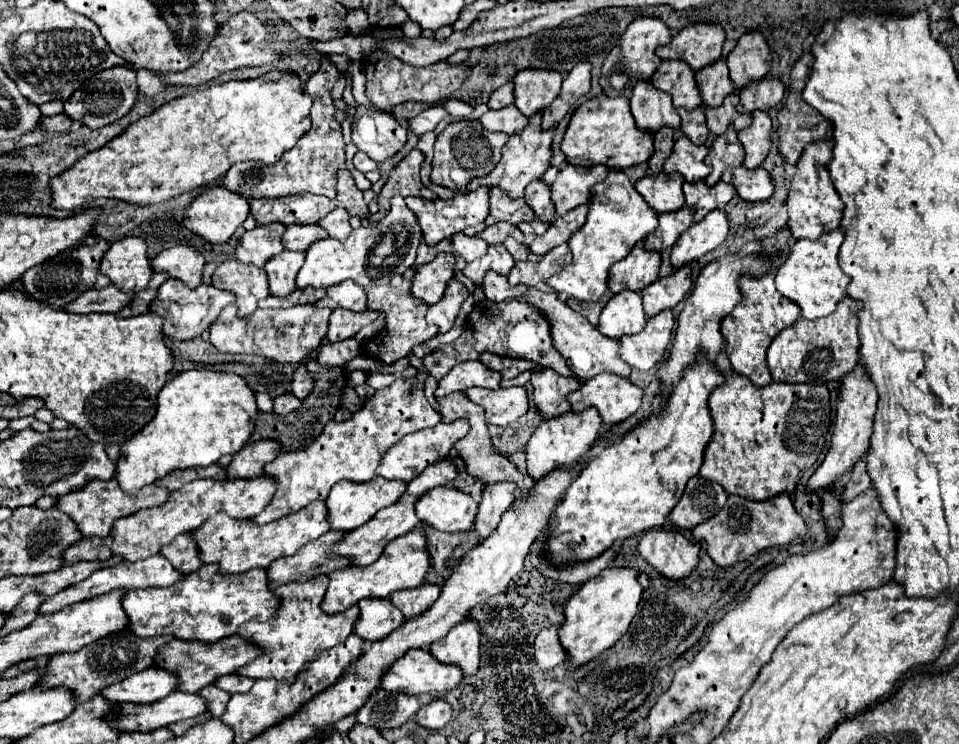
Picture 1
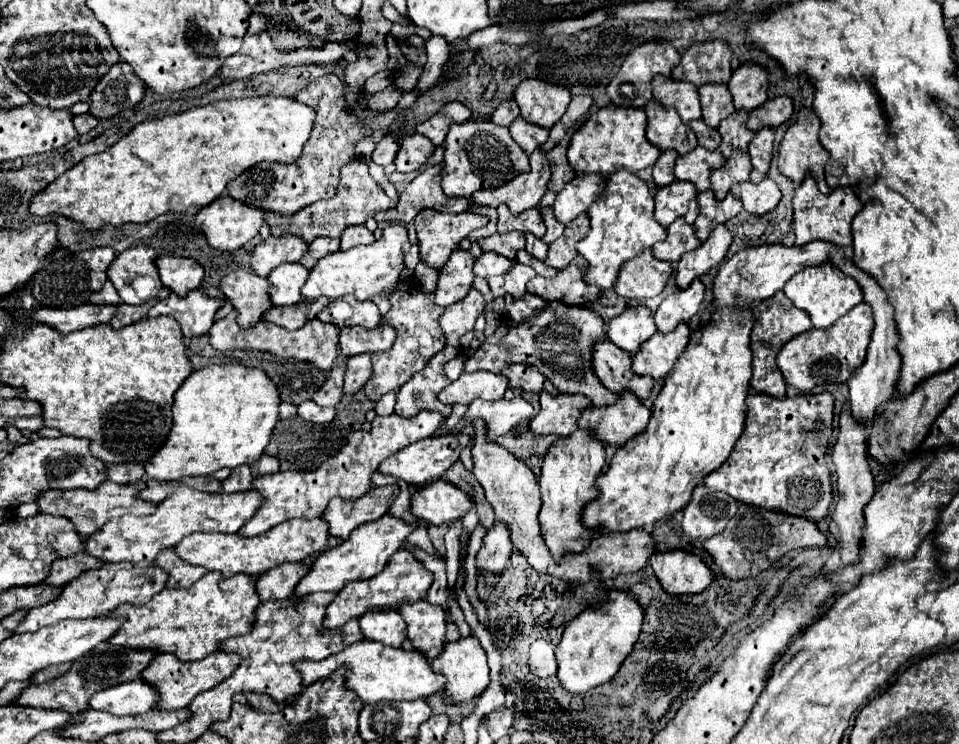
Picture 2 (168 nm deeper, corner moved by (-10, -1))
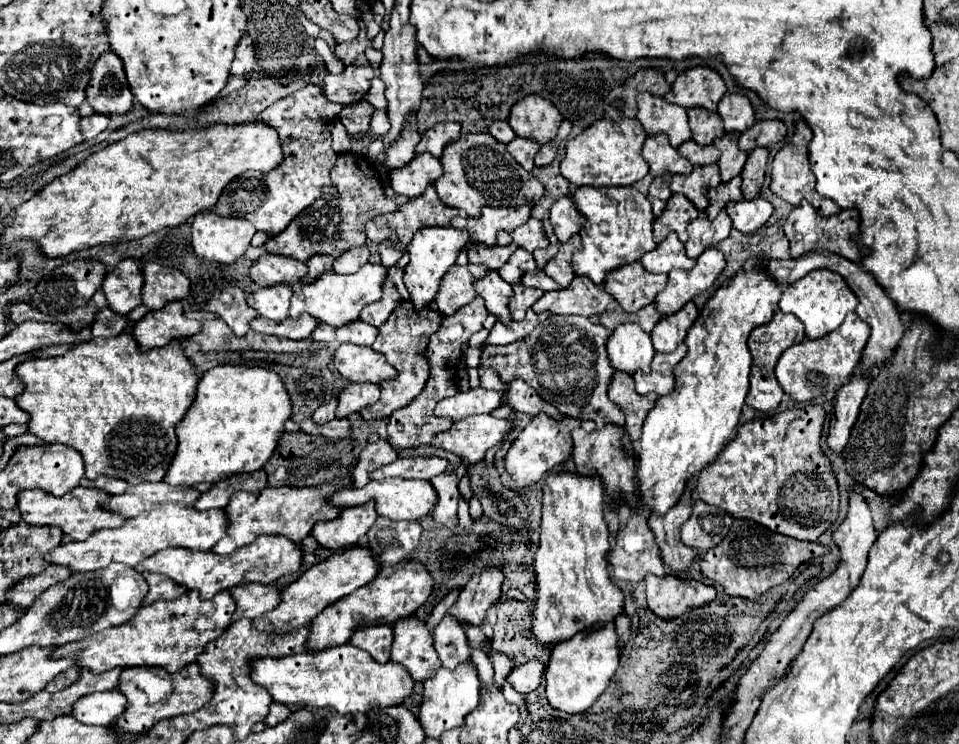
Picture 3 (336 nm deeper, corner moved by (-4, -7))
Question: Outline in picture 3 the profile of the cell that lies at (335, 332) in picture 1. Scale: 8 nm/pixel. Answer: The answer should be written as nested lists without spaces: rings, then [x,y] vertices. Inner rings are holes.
[[[342,344],[334,354],[334,366],[350,382],[380,384],[396,378],[396,370],[384,356],[372,348],[362,348],[356,344]]]

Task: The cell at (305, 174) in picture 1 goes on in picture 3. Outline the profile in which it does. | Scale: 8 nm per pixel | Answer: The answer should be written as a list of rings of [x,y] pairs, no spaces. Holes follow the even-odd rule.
[[[308,84],[306,88],[284,96],[282,100],[278,100],[276,104],[268,106],[262,114],[258,114],[258,122],[268,124],[268,122],[278,122],[276,130],[282,142],[282,150],[284,150],[284,162],[280,166],[276,166],[274,170],[270,170],[268,174],[262,172],[246,172],[238,178],[234,178],[222,192],[220,200],[216,202],[216,206],[212,208],[216,214],[220,216],[232,216],[232,218],[244,218],[248,222],[254,224],[254,228],[258,232],[266,232],[268,236],[280,234],[306,206],[310,206],[316,198],[320,198],[324,192],[330,192],[332,184],[330,184],[330,170],[336,162],[336,152],[332,150],[332,138],[330,138],[330,130],[334,124],[334,116],[340,112],[340,106],[330,102],[322,88]]]

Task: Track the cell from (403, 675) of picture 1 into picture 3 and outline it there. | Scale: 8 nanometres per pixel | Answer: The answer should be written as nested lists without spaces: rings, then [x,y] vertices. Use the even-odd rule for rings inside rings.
[[[352,644],[334,646],[322,652],[304,652],[284,658],[256,658],[250,670],[252,682],[264,686],[274,702],[298,704],[308,708],[330,706],[338,714],[368,712],[374,706],[394,706],[414,694],[414,682],[400,664],[378,664],[368,658],[368,652]]]

